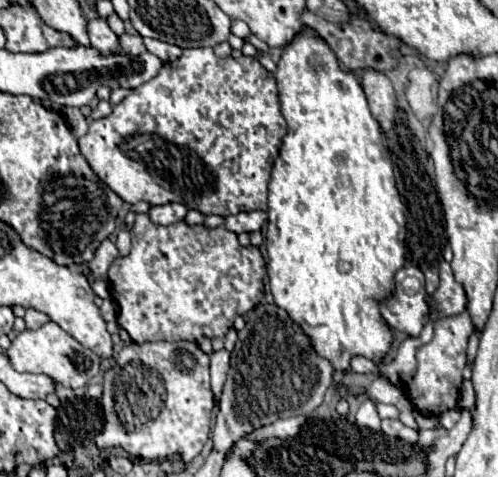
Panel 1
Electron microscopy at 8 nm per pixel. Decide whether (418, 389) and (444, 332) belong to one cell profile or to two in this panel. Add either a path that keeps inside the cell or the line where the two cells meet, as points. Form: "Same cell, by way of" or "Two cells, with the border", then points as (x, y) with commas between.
Same cell, by way of (430, 362)

